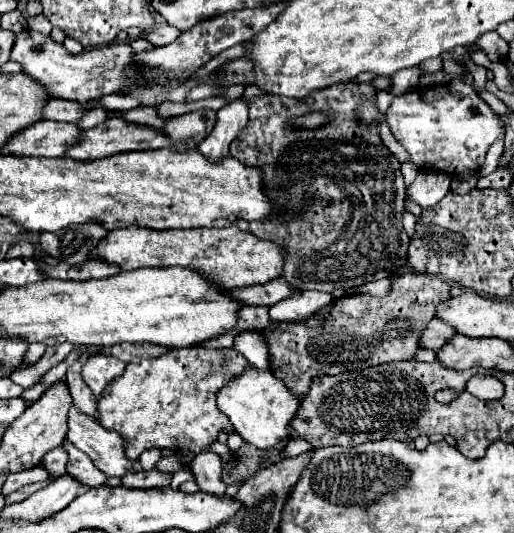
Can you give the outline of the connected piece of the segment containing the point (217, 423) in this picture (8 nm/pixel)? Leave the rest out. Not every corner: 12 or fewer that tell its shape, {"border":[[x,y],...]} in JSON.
{"border":[[234,349],[134,357],[98,421],[144,449],[202,453],[234,431],[220,385]]}

